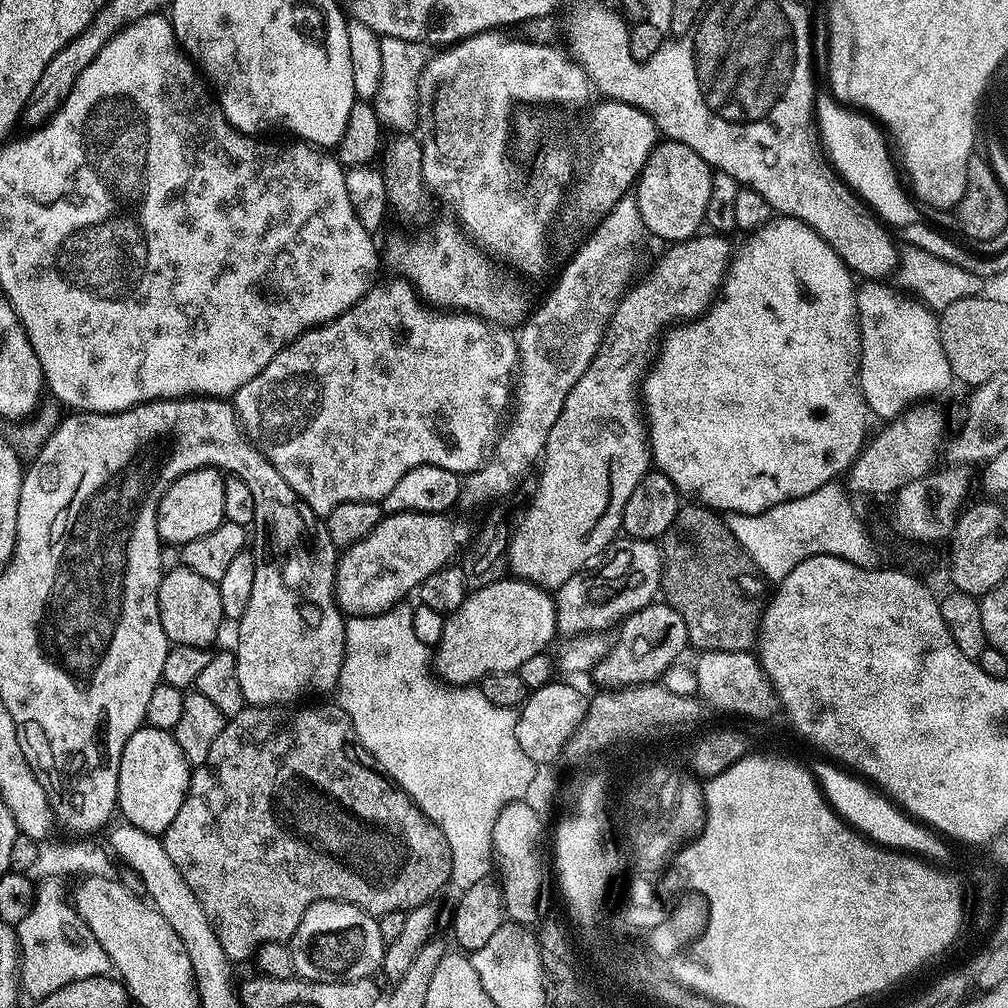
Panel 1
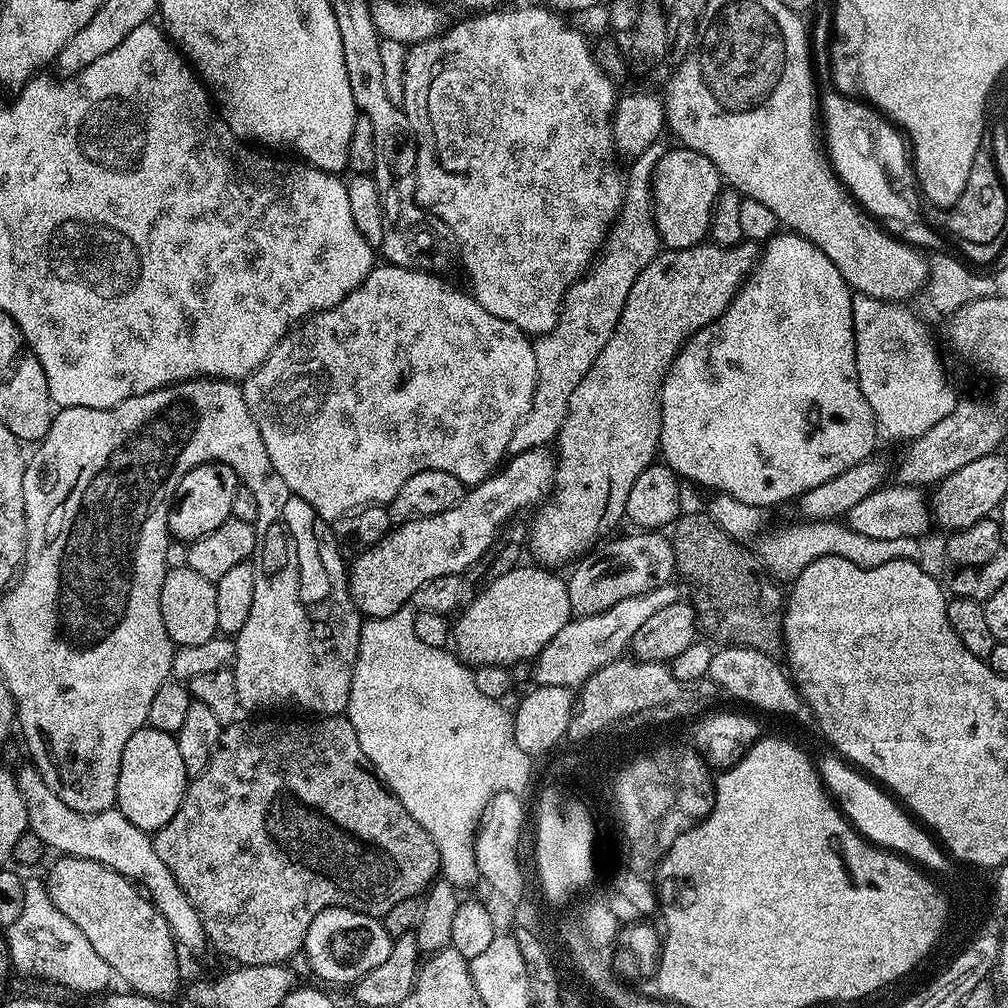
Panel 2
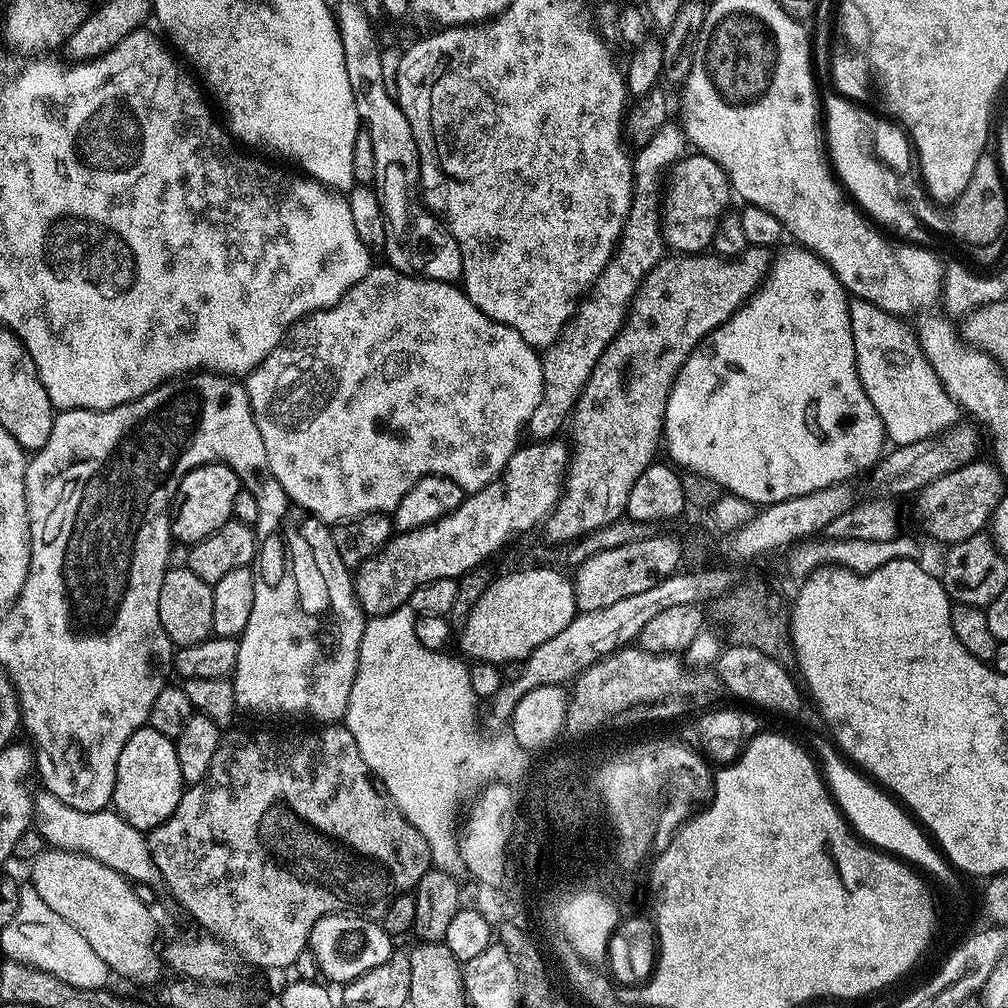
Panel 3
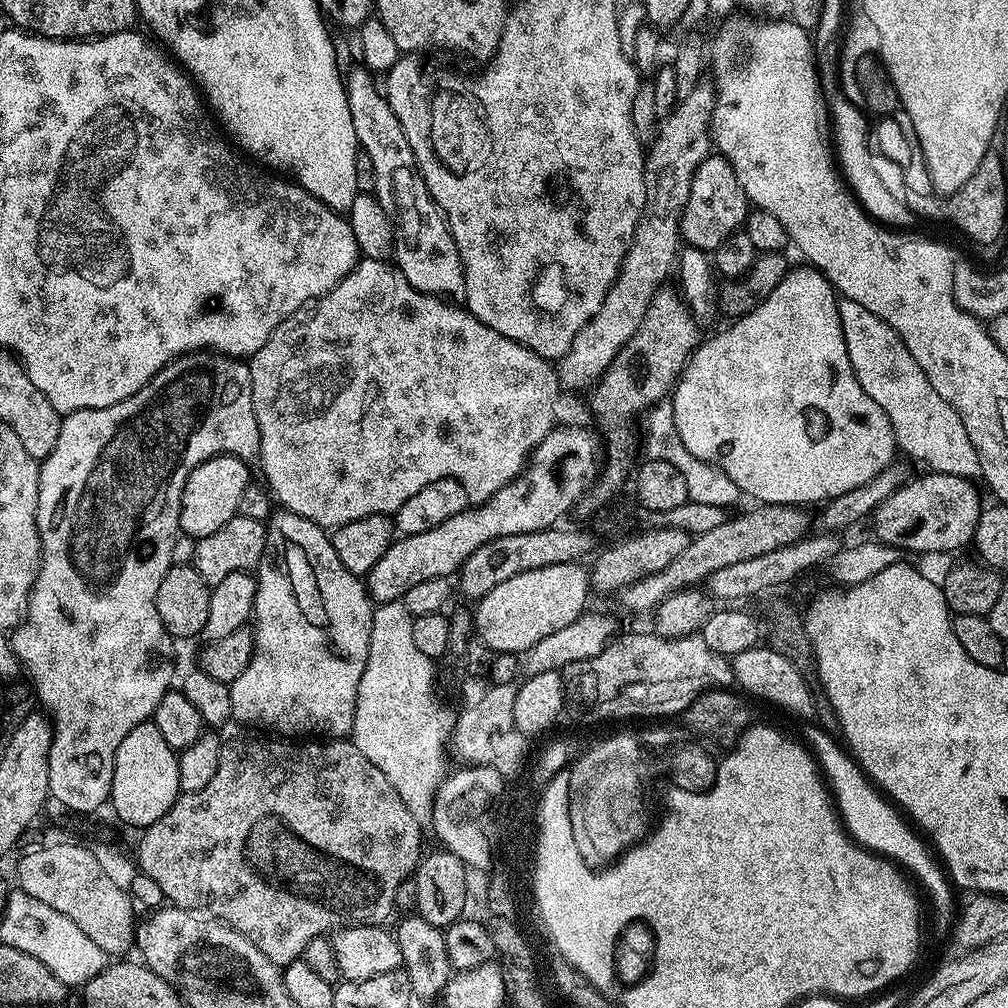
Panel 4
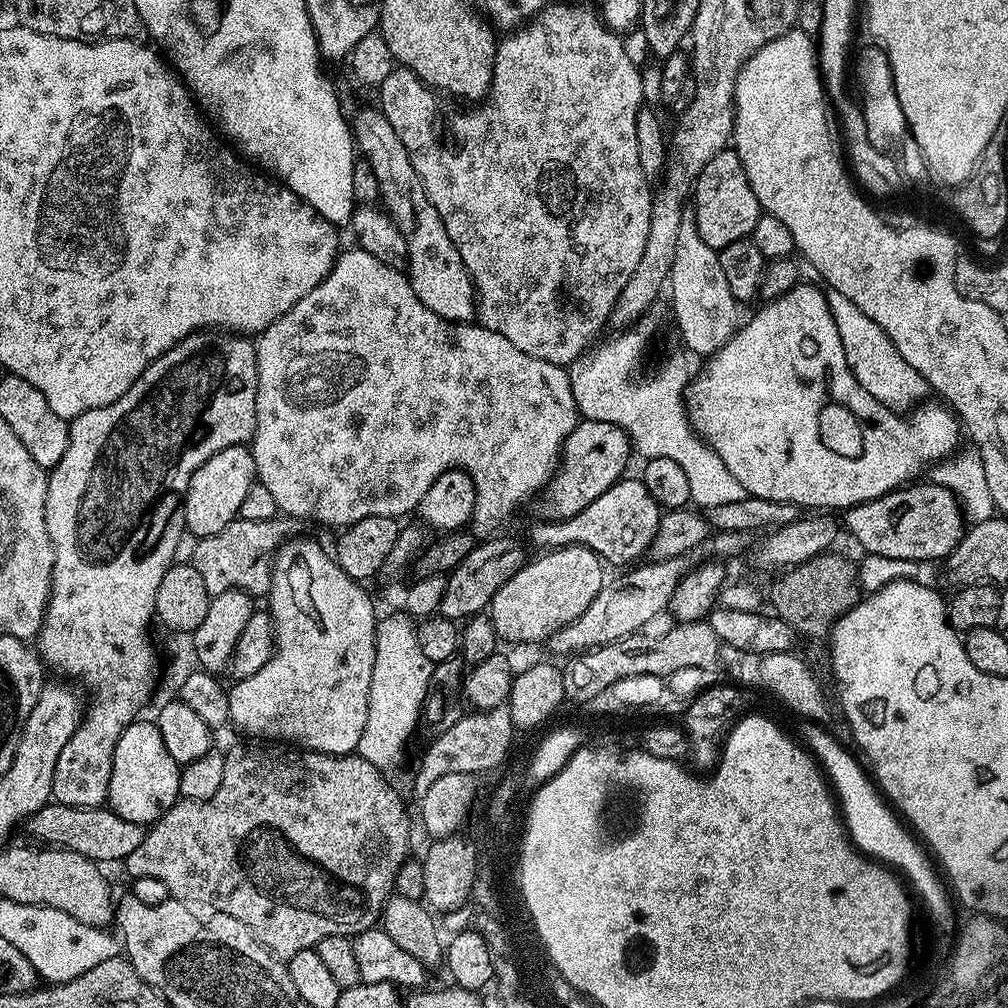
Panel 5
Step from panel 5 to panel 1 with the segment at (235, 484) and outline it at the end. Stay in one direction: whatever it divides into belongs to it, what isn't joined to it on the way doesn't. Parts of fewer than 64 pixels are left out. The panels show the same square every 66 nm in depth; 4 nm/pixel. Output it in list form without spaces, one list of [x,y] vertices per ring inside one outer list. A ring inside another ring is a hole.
[[[199,468],[193,472],[182,474],[166,490],[162,502],[158,506],[158,534],[165,545],[174,544],[183,546],[186,542],[194,542],[194,538],[202,538],[202,534],[210,534],[210,530],[218,530],[220,524],[225,523],[226,510],[226,476],[219,468]]]

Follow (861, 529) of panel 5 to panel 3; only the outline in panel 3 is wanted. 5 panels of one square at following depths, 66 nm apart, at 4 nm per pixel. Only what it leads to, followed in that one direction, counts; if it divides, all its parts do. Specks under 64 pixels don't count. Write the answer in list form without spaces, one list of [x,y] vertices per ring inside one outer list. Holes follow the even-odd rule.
[[[973,459],[953,472],[942,473],[921,492],[915,493],[916,520],[921,530],[928,532],[930,539],[937,540],[943,546],[981,535],[989,527],[992,512],[998,506],[1000,497],[1005,495],[1006,482],[995,463],[980,459]]]

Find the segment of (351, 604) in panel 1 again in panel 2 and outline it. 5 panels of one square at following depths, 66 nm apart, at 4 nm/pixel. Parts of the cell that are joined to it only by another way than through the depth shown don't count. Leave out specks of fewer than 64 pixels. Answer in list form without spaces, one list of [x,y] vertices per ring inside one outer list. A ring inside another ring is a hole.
[[[547,447],[531,448],[525,452],[515,453],[499,471],[483,480],[482,483],[475,485],[471,490],[465,491],[458,506],[433,516],[418,516],[414,520],[405,520],[403,524],[393,527],[378,543],[370,546],[370,550],[366,550],[351,561],[348,586],[361,617],[374,620],[386,618],[405,607],[411,601],[414,590],[422,586],[422,582],[430,582],[430,578],[460,576],[472,565],[481,563],[489,555],[488,547],[495,542],[500,527],[511,516],[516,516],[519,512],[526,511],[527,508],[535,509],[543,504],[548,499],[555,483],[555,455]]]

